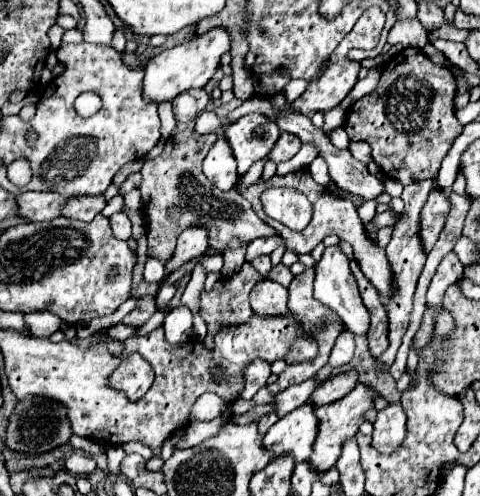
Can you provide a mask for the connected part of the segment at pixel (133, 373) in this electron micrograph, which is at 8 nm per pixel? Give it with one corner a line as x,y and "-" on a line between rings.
128,355
120,361
120,365
110,375
108,387
122,391
134,403
146,395
146,391
152,385
152,379
154,379
154,373
150,363
140,355

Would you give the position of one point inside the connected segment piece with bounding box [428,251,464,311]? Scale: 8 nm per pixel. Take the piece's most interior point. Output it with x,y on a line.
449,271

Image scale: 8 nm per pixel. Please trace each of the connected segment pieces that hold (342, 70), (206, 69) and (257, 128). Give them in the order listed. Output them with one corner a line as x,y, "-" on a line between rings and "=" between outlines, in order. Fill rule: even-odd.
336,49
330,57
326,73
306,87
306,91
292,103
292,109
296,109
296,113
312,115
340,105
358,81
358,71
360,63
344,57
344,49
=
216,27
200,37
194,37
192,41
186,41
182,45
176,45
172,49
164,49
156,57
152,57
146,67
144,67
144,83
142,83
142,93
144,101
152,103
164,103
172,101
176,95
194,89
194,87
204,87
210,77
216,73
220,65
220,55
230,51
230,37
224,29
=
250,113
222,133
228,139
232,155
238,163
238,175
244,175
256,161
264,159
280,137
280,129
274,121
260,113

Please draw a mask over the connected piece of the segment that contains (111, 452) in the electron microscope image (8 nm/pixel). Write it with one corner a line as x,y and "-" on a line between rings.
106,445
106,455
108,455
108,469
112,475
120,475
120,463
124,459
124,449
120,445

